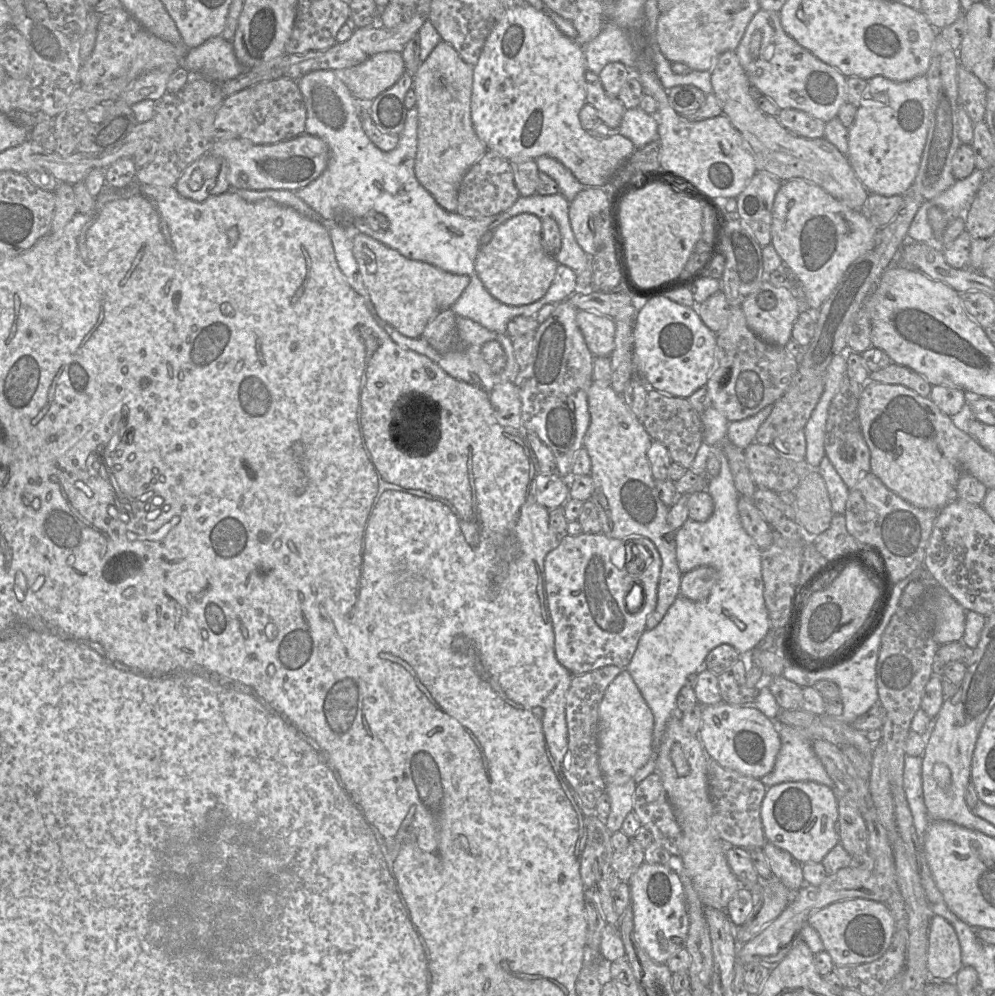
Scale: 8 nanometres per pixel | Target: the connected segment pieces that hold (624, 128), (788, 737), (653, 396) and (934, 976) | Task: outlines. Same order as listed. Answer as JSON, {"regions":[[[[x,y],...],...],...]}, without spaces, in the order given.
{"regions":[[[[639,106],[627,109],[617,130],[612,131],[617,131],[617,133],[630,139],[636,149],[641,148],[652,141],[658,141],[658,121],[656,117],[646,113]]],[[[779,725],[781,748],[773,769],[760,778],[767,787],[783,783],[812,781],[829,788],[836,788],[822,762],[816,756],[805,728]]],[[[649,389],[641,423],[653,441],[660,442],[668,449],[673,462],[687,470],[690,469],[703,443],[703,426],[700,414],[695,411],[687,399]]],[[[933,915],[928,931],[927,970],[932,980],[953,980],[963,967],[961,948],[952,925]]]]}

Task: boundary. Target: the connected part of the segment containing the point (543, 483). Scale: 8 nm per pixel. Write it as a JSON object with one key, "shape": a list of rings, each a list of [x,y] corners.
{"shape":[[[538,474],[535,479],[534,497],[538,504],[547,509],[563,507],[570,499],[569,480],[558,474]]]}

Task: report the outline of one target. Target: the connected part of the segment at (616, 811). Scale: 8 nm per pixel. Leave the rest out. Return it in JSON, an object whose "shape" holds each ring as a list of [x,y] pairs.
{"shape":[[[630,779],[624,783],[607,783],[605,792],[610,797],[610,812],[605,821],[609,832],[621,829],[626,816],[632,812],[633,798],[637,783]]]}

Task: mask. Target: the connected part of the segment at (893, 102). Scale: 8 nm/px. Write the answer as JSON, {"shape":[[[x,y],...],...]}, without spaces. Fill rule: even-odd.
{"shape":[[[925,75],[906,82],[895,82],[883,76],[867,81],[857,115],[848,132],[848,159],[869,193],[882,196],[904,196],[908,193],[918,173],[930,121],[930,94]]]}

